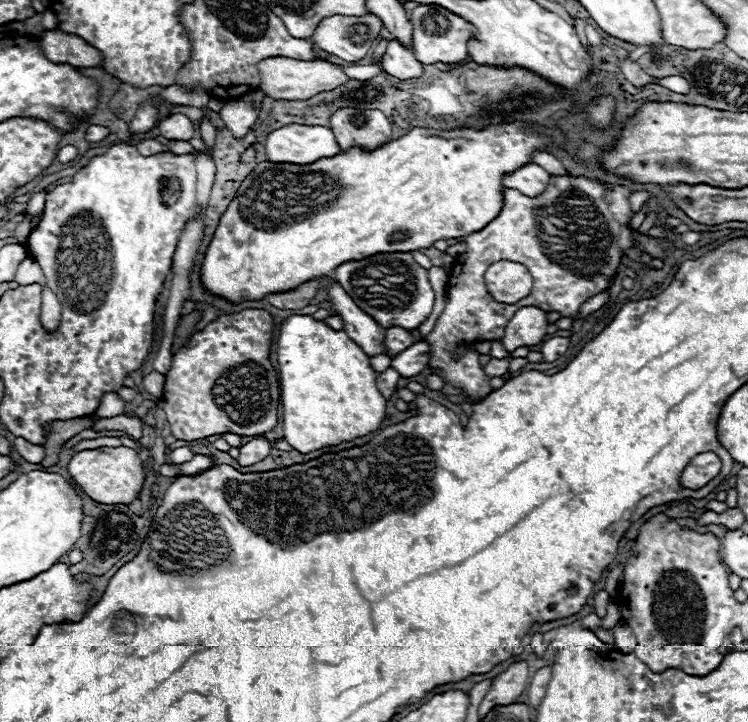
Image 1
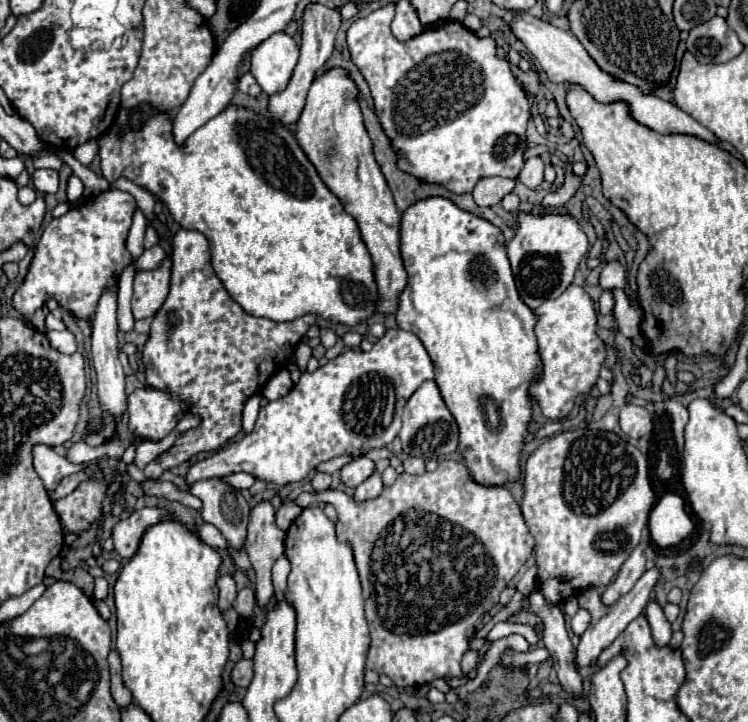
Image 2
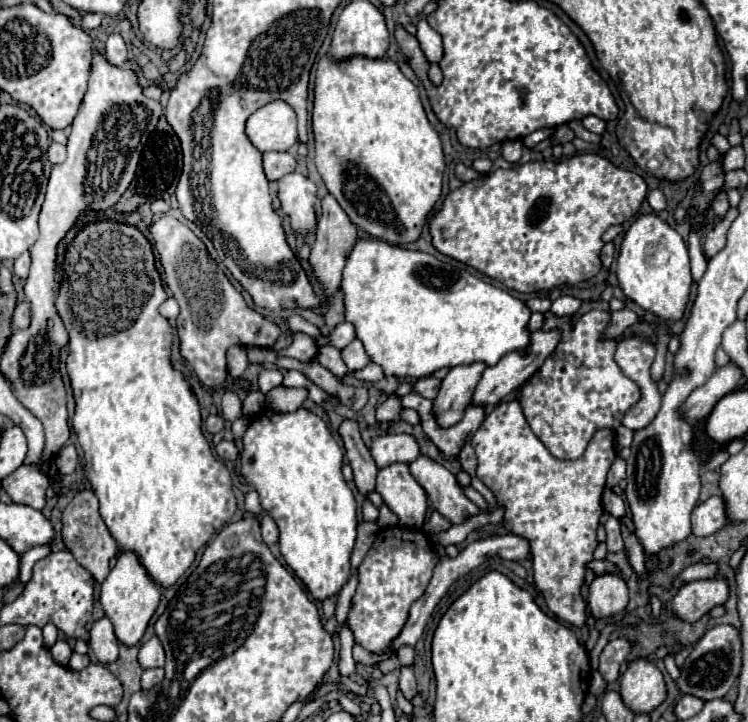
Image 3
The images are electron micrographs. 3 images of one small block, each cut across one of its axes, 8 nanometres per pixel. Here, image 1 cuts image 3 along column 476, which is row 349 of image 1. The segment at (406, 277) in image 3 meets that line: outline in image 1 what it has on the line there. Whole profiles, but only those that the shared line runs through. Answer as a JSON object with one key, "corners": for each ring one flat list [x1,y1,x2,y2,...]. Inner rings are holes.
{"corners":[[290,316,280,326,276,354,282,392,282,428,286,442,294,450,308,454,324,446,350,442,380,428,380,422,386,416,386,400,376,388,376,372,370,366,370,356,366,356,344,330,332,330,312,316]]}

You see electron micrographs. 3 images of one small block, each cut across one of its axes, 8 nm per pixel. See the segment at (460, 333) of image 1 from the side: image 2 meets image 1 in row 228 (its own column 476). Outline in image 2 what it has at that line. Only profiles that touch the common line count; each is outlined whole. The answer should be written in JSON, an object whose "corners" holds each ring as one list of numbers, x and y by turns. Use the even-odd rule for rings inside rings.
{"corners":[[442,460,438,464,438,468,434,472,424,472,422,476,412,476,402,472,396,482,392,486,386,486,382,490,382,494,374,500,364,500,364,502,356,502,352,496,348,496,342,490,324,490,324,492,302,492,296,500,294,500,300,508,308,508,314,502,322,502,322,504,332,504,338,512,338,520,336,520,336,536,340,540,348,540,354,548,354,558,356,558,356,568,360,572,360,582,362,582,362,590,364,590,364,602,366,602,366,620,370,626,370,636,372,636,372,646,368,652,368,660,366,660,366,668,378,672,378,674,386,674,398,688,418,688,424,686,432,680,438,678,464,678,466,674,460,668,460,660,464,656,464,652,468,650,470,638,476,634,476,628,482,624,484,614,494,608,498,604,498,596,500,592,506,588,506,584,518,574,518,570,526,564,526,560,532,556,532,548,534,548,534,538,528,532,528,526,524,524,520,506,516,504,512,492,508,490,508,486,484,486,474,482,472,474,468,472,464,462,454,462,454,460]]}

